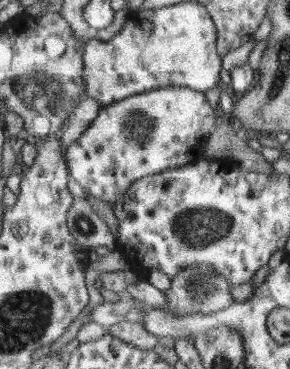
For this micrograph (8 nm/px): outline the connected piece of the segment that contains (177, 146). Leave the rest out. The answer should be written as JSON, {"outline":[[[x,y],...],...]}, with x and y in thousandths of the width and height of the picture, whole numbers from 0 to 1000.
{"outline":[[[579,233],[472,255],[341,295],[334,317],[272,374],[224,401],[224,428],[245,480],[307,526],[369,545],[393,564],[400,545],[434,534],[448,504],[476,488],[703,436],[710,377],[745,336],[748,304],[717,282],[703,249],[655,238]]]}

